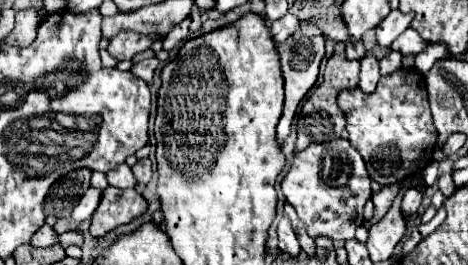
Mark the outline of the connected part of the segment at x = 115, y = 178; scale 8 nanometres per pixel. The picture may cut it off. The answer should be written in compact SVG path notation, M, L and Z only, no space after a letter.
M119 164L113 170L109 170L107 182L109 182L109 186L115 186L115 188L133 188L137 184L135 176L127 164Z

